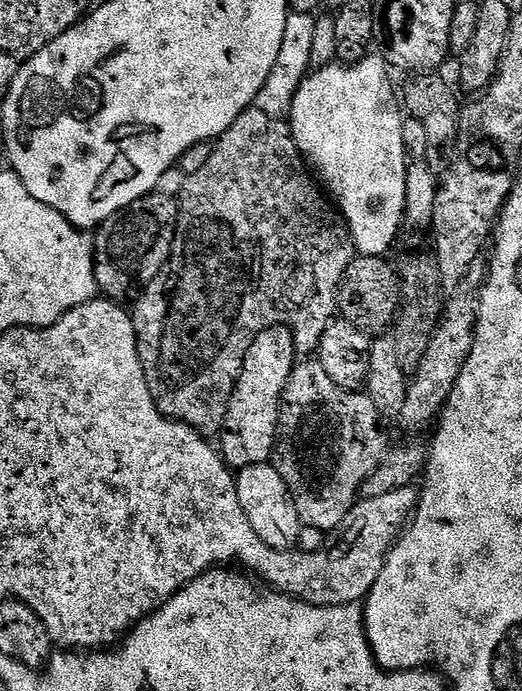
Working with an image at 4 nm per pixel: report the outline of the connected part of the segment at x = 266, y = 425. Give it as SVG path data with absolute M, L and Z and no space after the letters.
M287 323L271 324L262 334L254 338L250 350L244 355L244 369L236 382L232 401L223 413L228 432L252 455L252 458L267 457L267 452L277 447L278 433L281 431L281 403L284 387L298 363L296 350L298 343L293 329Z

